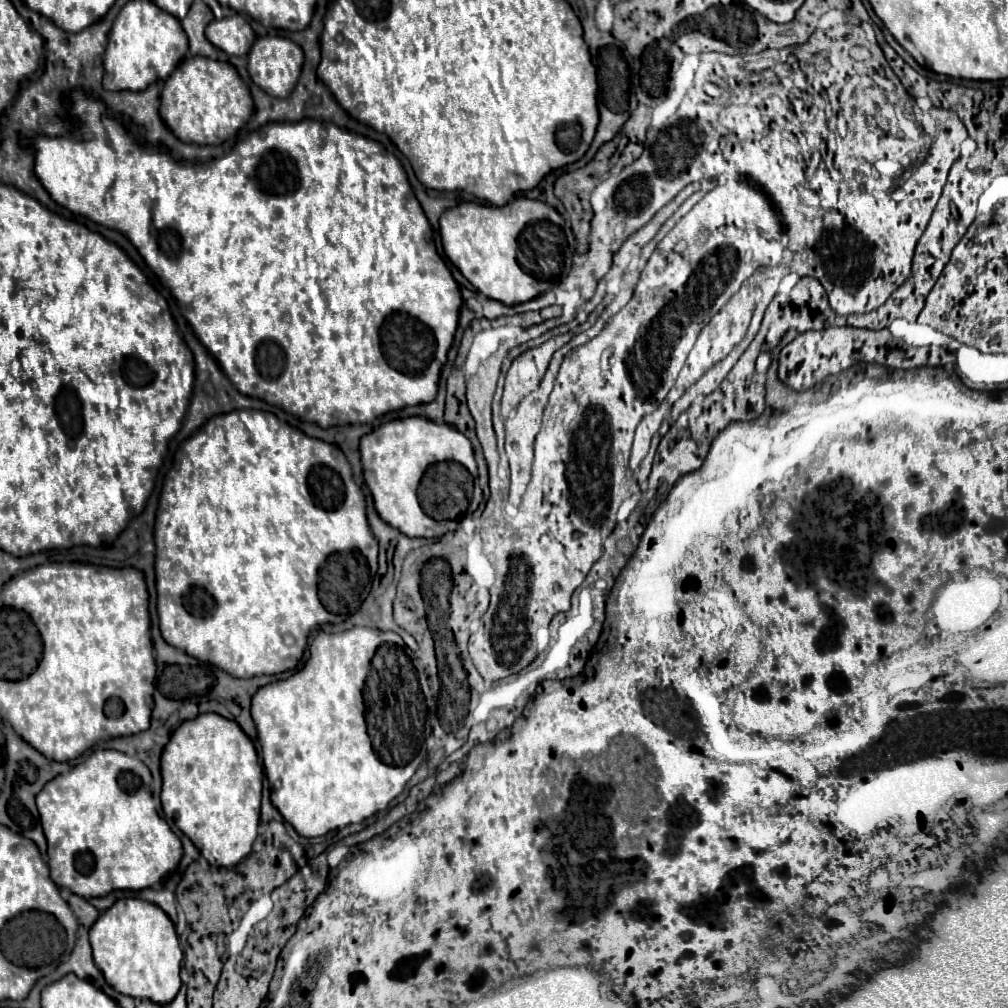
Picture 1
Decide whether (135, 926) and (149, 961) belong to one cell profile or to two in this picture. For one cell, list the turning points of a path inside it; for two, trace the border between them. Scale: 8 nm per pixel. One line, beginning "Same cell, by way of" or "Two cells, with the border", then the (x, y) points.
Same cell, by way of (144, 944)

